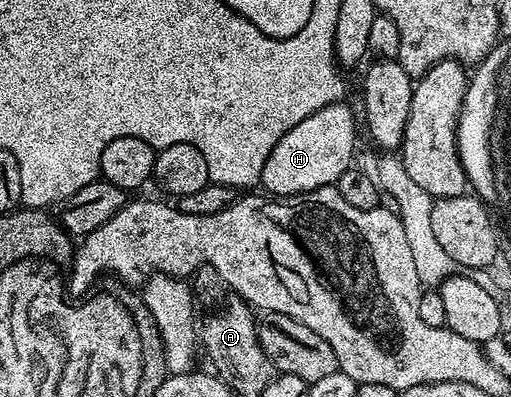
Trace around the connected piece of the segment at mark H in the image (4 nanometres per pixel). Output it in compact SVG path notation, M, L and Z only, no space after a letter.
M346 103L326 105L320 111L300 119L300 123L296 123L296 127L292 127L292 131L284 134L280 143L276 143L276 147L272 147L272 155L268 155L268 163L264 163L261 188L266 188L265 192L275 198L289 199L310 193L313 189L319 189L325 185L334 185L340 179L340 175L344 175L344 171L351 168L353 161L350 160L354 157L354 144L358 141L358 129L360 133L359 122L358 125L354 122L354 113L346 106Z

